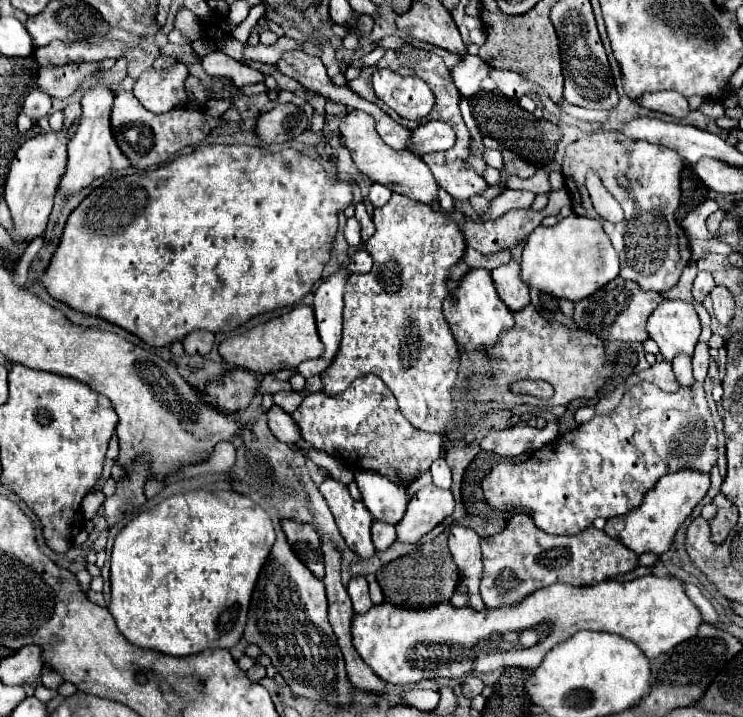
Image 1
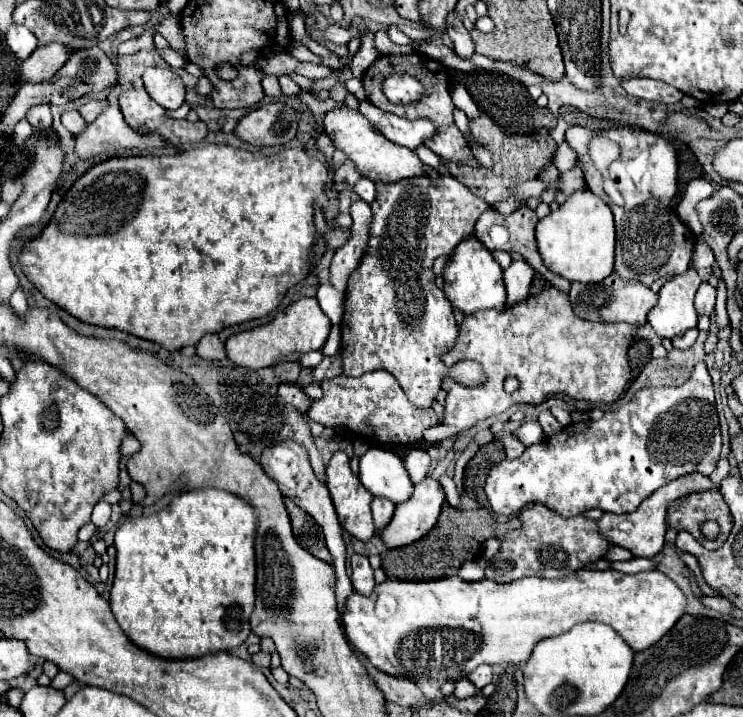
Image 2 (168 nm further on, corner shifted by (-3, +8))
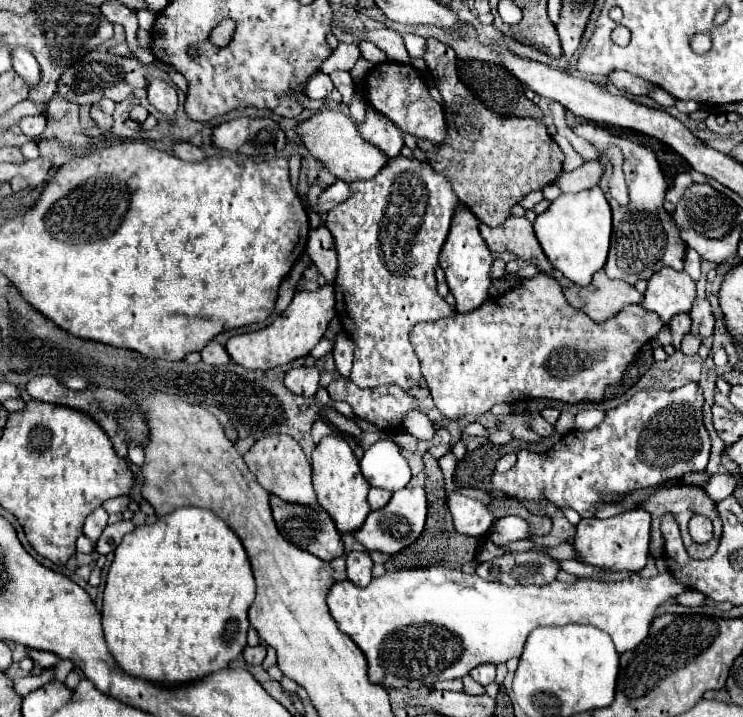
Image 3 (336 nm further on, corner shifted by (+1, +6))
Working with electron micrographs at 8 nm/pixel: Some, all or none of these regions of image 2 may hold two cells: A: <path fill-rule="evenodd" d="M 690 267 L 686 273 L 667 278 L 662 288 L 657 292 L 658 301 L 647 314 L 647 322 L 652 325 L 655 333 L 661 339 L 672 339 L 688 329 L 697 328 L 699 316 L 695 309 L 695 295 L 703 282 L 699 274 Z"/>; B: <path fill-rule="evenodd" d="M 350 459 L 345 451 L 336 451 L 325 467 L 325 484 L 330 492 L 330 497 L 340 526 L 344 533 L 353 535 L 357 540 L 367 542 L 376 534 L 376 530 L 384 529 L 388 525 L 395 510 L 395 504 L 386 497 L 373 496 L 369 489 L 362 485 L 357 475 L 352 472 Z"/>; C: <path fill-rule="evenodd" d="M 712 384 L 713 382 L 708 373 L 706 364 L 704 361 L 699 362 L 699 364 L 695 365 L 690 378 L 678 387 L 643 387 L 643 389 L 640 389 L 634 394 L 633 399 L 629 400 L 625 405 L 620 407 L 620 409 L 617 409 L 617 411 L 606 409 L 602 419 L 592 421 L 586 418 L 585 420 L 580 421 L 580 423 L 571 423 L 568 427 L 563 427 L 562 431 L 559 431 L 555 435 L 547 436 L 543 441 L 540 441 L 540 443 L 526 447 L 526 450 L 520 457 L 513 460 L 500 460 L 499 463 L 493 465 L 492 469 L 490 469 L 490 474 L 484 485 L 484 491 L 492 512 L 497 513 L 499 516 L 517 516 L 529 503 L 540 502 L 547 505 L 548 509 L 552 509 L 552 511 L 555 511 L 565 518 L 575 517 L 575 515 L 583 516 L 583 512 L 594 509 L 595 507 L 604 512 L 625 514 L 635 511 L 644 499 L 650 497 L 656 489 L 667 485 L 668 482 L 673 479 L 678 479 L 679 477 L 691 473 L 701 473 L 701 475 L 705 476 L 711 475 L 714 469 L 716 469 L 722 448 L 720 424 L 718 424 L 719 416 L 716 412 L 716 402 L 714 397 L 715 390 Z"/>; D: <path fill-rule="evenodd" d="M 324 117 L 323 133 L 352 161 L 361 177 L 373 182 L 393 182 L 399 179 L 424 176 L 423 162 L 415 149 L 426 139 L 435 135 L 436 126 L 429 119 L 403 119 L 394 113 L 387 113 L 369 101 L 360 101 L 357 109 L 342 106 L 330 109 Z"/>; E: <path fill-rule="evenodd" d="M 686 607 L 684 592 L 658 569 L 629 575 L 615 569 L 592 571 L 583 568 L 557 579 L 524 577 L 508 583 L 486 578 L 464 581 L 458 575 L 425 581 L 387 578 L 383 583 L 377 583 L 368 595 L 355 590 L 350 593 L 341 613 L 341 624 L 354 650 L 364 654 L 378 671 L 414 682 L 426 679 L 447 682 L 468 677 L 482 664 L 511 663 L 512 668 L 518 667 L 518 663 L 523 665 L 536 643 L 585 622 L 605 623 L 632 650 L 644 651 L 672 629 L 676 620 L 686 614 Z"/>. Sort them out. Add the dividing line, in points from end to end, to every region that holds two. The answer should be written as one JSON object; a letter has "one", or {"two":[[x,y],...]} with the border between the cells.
{"A":"one","B":{"two":[[373,496],[370,501],[370,511],[376,529]]},"C":"one","D":{"two":[[357,108],[374,127],[395,144],[401,144],[414,150]]},"E":"one"}

